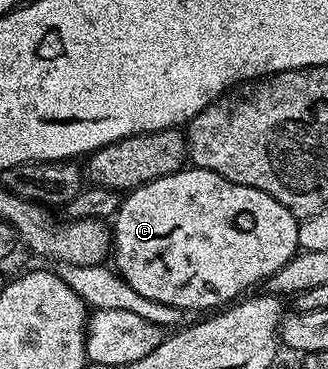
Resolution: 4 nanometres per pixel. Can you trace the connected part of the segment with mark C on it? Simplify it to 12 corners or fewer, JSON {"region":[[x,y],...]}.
{"region":[[185,166],[111,224],[131,290],[224,309],[297,255],[298,217]]}

